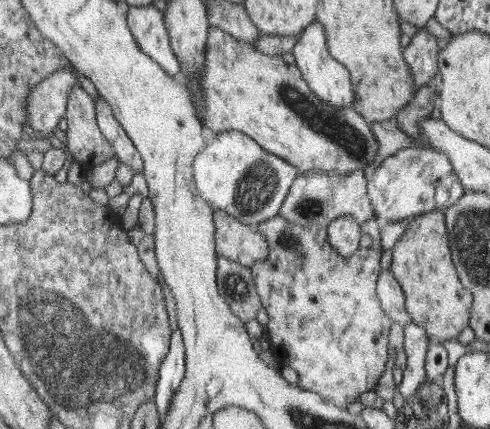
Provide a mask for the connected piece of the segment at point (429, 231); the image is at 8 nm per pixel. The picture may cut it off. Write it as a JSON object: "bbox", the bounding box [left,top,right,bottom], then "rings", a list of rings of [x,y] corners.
{"bbox":[391,210,472,343],"rings":[[[444,210],[430,211],[408,220],[406,233],[392,249],[391,271],[400,283],[405,307],[412,321],[426,329],[432,340],[440,343],[458,336],[466,326],[472,306],[471,290],[460,282],[451,255]]]}

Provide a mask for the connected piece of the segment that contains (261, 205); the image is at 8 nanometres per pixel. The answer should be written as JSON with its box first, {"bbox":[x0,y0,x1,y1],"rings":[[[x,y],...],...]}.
{"bbox":[195,130,299,225],"rings":[[[239,130],[220,131],[195,158],[195,184],[208,202],[244,223],[256,225],[279,214],[299,167],[270,154]]]}

